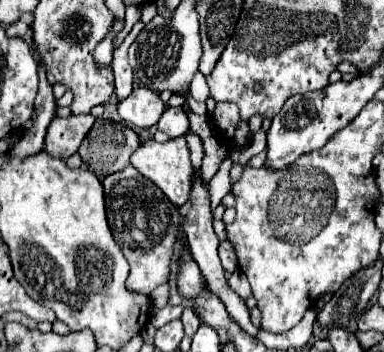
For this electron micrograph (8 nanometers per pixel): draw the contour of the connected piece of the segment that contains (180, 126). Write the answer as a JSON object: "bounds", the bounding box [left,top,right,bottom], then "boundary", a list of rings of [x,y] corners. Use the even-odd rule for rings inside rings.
{"bounds":[157,107,189,139],"boundary":[[[167,107],[157,125],[159,131],[167,133],[173,139],[173,137],[181,137],[189,129],[189,119],[181,107]]]}

